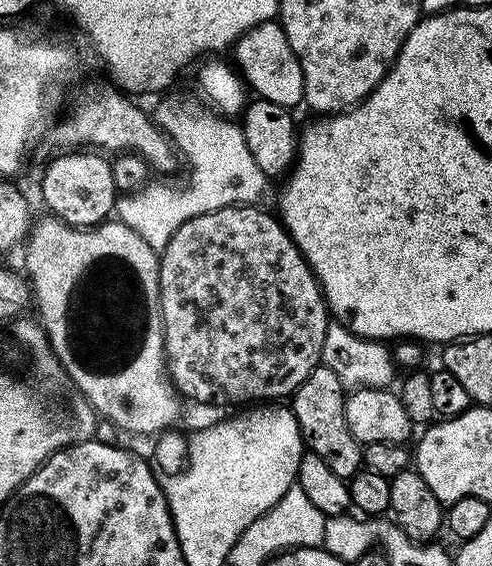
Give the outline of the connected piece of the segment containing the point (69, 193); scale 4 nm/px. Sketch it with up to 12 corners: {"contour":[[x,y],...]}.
{"contour":[[73,149],[49,163],[41,199],[70,227],[114,214],[112,162]]}

